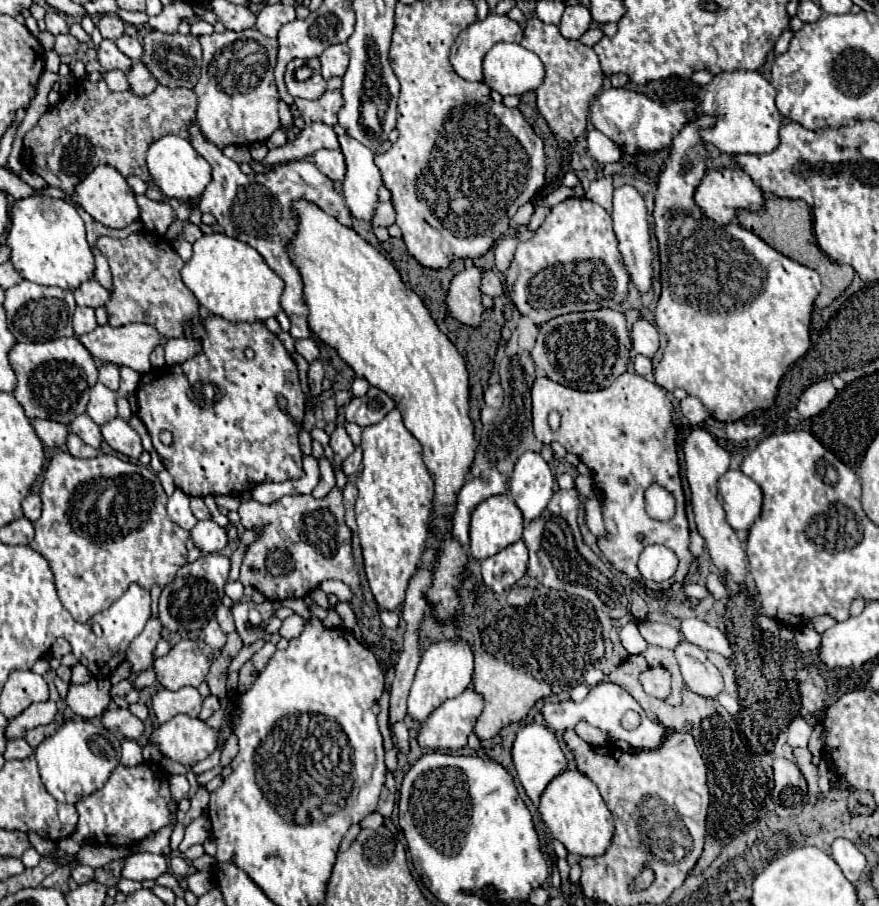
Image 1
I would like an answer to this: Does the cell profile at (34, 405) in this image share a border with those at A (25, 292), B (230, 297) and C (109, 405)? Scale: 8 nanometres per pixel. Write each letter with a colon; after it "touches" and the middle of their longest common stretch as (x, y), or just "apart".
A: touches (46, 340)
B: apart
C: touches (88, 396)

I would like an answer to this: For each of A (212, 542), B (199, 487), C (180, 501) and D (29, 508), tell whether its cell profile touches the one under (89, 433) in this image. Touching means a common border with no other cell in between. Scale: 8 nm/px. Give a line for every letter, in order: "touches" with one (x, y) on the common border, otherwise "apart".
A: apart
B: apart
C: apart
D: apart

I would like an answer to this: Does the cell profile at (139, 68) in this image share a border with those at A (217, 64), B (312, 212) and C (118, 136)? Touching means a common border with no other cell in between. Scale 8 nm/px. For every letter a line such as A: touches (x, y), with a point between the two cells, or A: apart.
A: apart
B: apart
C: touches (142, 95)

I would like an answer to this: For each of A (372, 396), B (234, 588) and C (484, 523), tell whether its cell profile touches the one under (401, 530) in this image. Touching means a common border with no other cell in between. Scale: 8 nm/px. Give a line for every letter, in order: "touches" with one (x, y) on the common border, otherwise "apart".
A: touches (381, 419)
B: apart
C: apart

